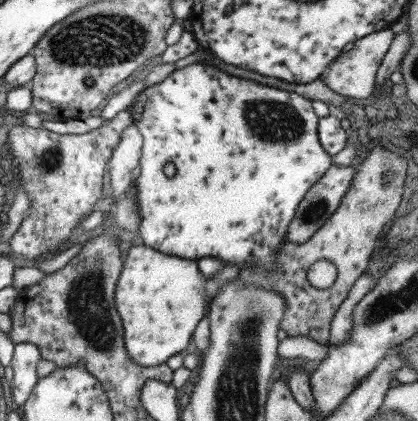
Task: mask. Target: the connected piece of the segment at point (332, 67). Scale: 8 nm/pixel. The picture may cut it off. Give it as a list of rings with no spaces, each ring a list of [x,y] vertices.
[[[391,28],[372,32],[362,36],[353,43],[353,47],[346,52],[340,52],[323,72],[323,84],[333,90],[335,94],[349,98],[367,98],[373,93],[376,82],[376,72],[391,44],[393,31]]]

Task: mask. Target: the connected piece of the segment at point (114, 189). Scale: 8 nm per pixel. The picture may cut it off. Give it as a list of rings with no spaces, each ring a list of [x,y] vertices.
[[[131,123],[121,131],[106,165],[112,205],[117,204],[117,199],[121,199],[128,185],[133,182],[133,170],[139,166],[140,148],[141,135],[137,132],[137,127]]]

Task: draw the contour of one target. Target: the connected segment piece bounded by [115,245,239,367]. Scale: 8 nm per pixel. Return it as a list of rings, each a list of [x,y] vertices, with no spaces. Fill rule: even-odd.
[[[144,245],[127,249],[123,259],[123,270],[115,286],[115,308],[123,322],[123,344],[125,344],[127,356],[139,366],[153,367],[167,362],[167,358],[182,353],[182,350],[185,352],[187,342],[191,340],[197,323],[203,319],[203,315],[208,313],[210,300],[238,272],[238,267],[225,266],[219,272],[215,272],[213,278],[205,280],[203,274],[199,272],[195,259],[166,255]]]

